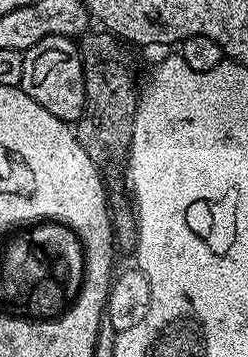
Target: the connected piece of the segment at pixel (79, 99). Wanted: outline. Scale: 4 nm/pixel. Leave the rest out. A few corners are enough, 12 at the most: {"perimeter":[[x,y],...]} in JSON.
{"perimeter":[[47,37],[22,55],[19,88],[65,123],[84,113],[77,42]]}

